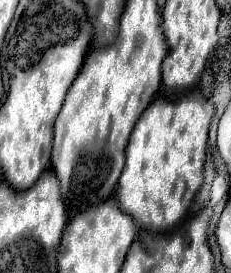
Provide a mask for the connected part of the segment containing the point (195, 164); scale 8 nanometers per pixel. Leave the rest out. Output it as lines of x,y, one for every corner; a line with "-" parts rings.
185,93
179,99
157,97
145,109
145,115
141,115
141,119
135,123
131,139
125,147
127,161
117,183
117,199
121,209
129,213
143,229
165,231
179,223
187,213
203,183
207,131
213,113
215,107
201,93

